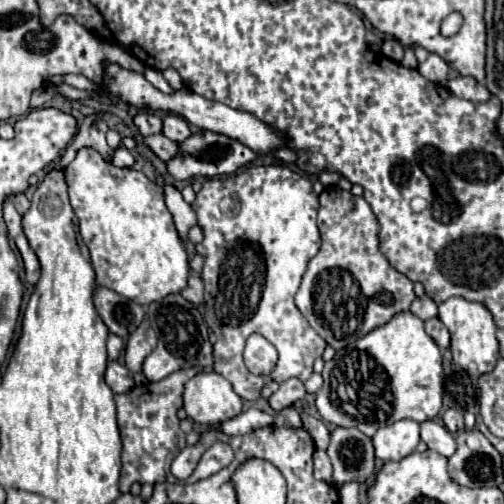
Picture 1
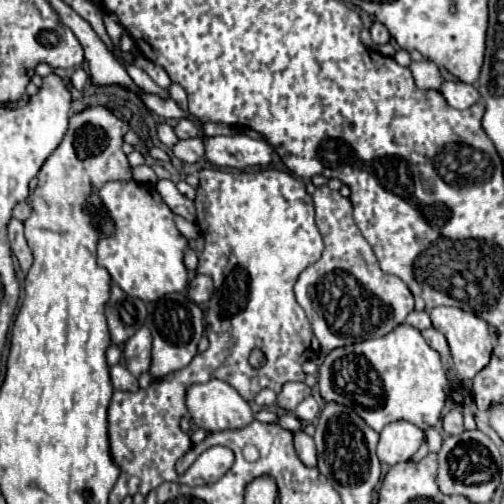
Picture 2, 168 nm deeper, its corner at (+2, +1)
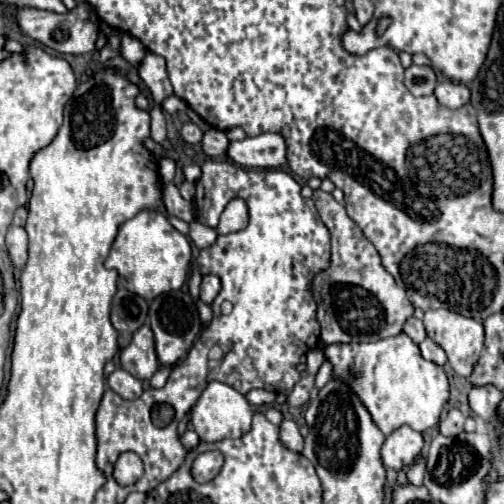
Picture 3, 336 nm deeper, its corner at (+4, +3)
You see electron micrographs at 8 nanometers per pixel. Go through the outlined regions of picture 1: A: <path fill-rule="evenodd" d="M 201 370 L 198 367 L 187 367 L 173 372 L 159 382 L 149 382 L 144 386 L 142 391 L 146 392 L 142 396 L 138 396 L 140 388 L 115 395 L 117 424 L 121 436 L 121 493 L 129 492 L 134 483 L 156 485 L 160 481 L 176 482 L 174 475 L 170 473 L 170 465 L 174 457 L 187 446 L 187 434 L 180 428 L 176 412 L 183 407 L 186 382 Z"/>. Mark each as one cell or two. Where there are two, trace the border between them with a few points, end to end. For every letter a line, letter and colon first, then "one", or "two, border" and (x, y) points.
A: one

